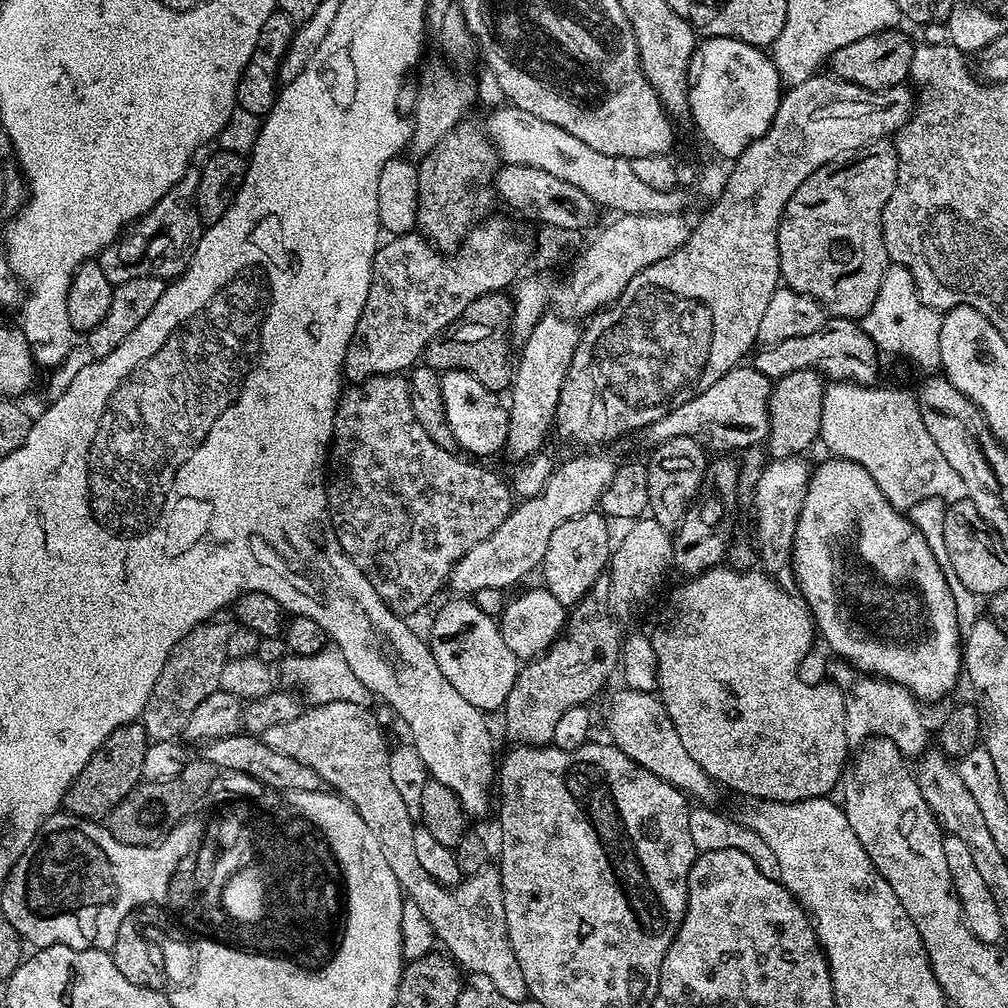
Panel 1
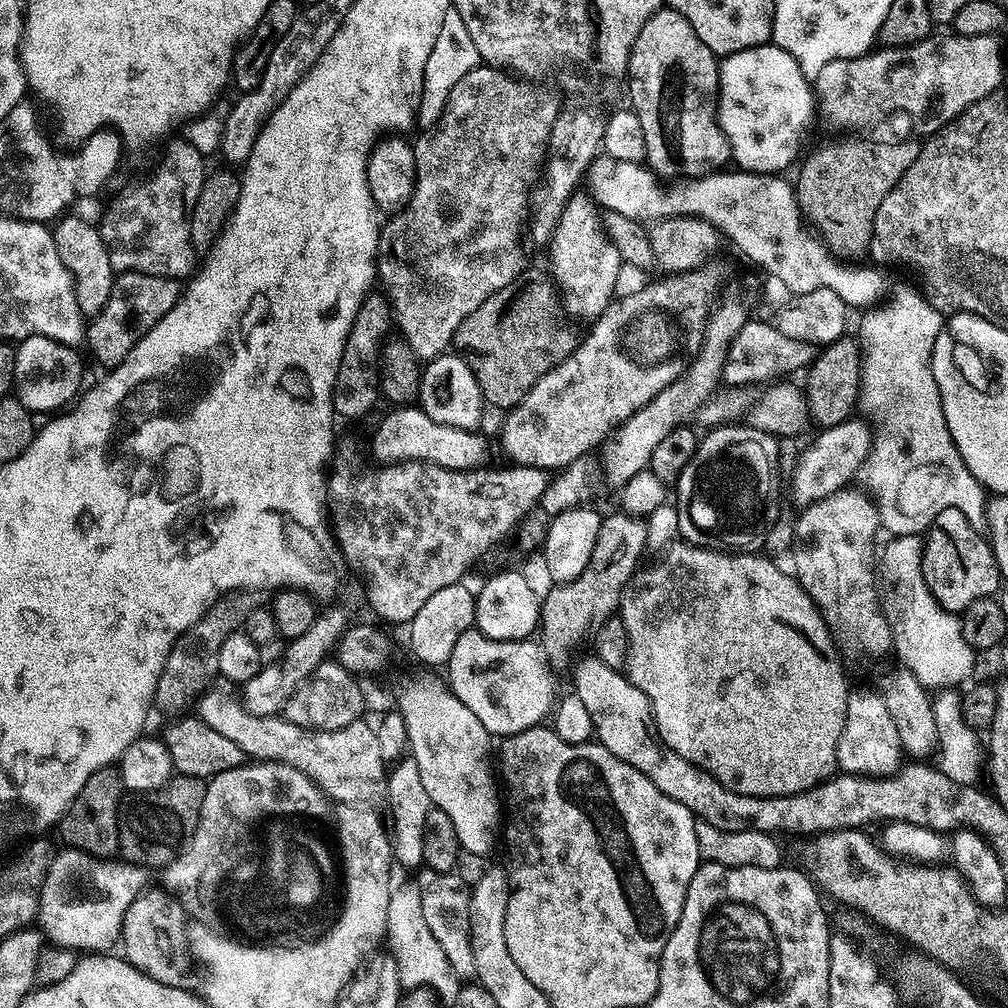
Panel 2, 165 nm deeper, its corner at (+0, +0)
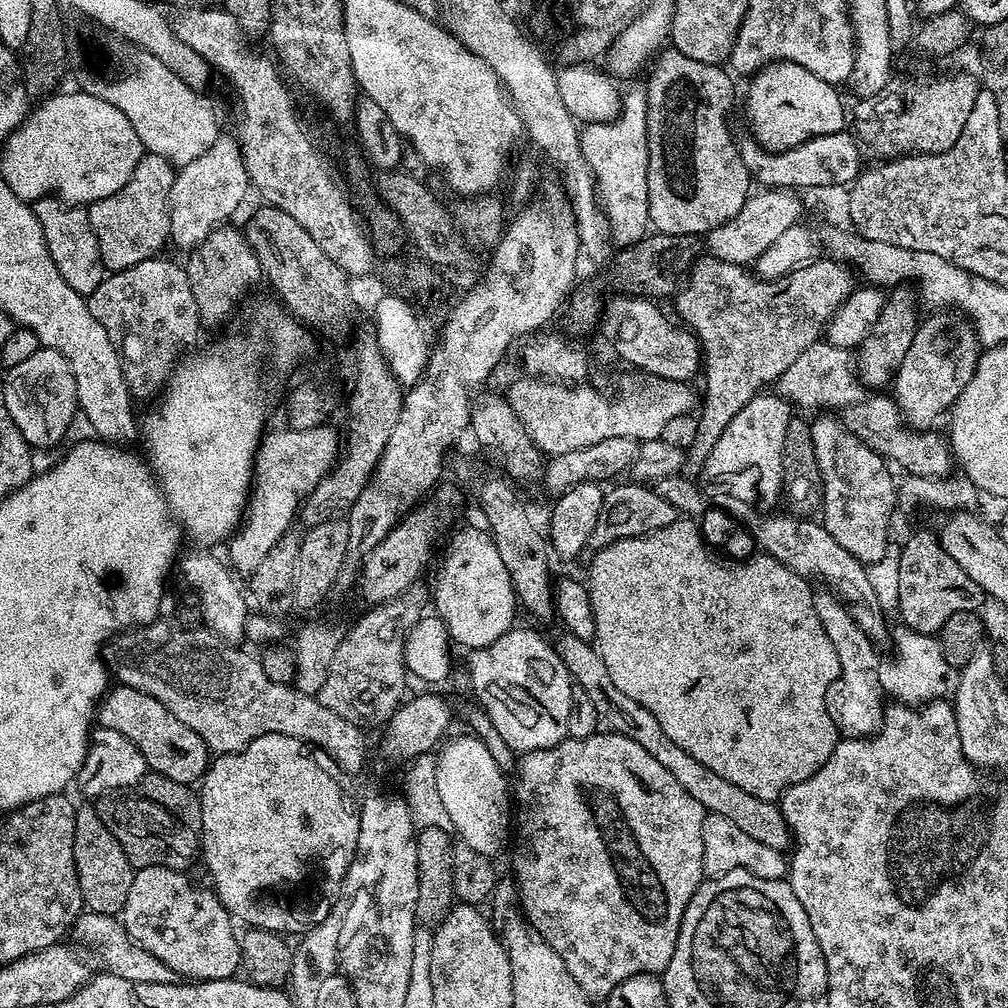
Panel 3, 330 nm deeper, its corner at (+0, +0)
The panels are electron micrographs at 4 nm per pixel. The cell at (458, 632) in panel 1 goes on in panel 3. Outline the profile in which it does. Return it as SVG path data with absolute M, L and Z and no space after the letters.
M519 626L502 634L497 641L485 648L473 648L468 656L468 680L477 704L484 708L494 722L495 729L517 754L533 752L560 744L568 736L570 722L570 702L574 681L566 670L562 658L551 643L547 644L534 632L527 632Z

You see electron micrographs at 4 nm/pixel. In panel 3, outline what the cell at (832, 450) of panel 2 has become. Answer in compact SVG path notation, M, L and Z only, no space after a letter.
M936 310L928 317L921 319L916 325L916 333L914 334L914 342L910 342L910 350L906 350L906 358L902 358L900 367L897 368L894 379L891 381L890 390L891 395L894 397L897 406L900 408L900 414L903 423L909 428L914 428L917 430L928 430L933 427L932 424L940 415L947 413L951 409L952 405L955 404L956 400L962 394L962 390L966 388L966 382L970 382L970 378L974 376L974 370L976 369L977 362L980 361L980 354L982 351L982 345L980 342L980 337L976 334L976 329L963 315L957 314L952 310Z

